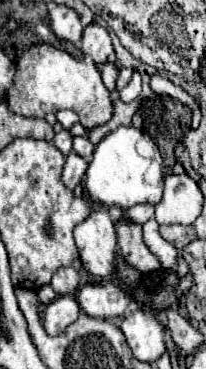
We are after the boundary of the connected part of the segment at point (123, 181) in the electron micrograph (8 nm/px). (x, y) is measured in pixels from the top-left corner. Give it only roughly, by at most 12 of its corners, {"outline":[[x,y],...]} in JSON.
{"outline":[[118,126],[84,180],[96,206],[158,204],[162,156],[144,130]]}

